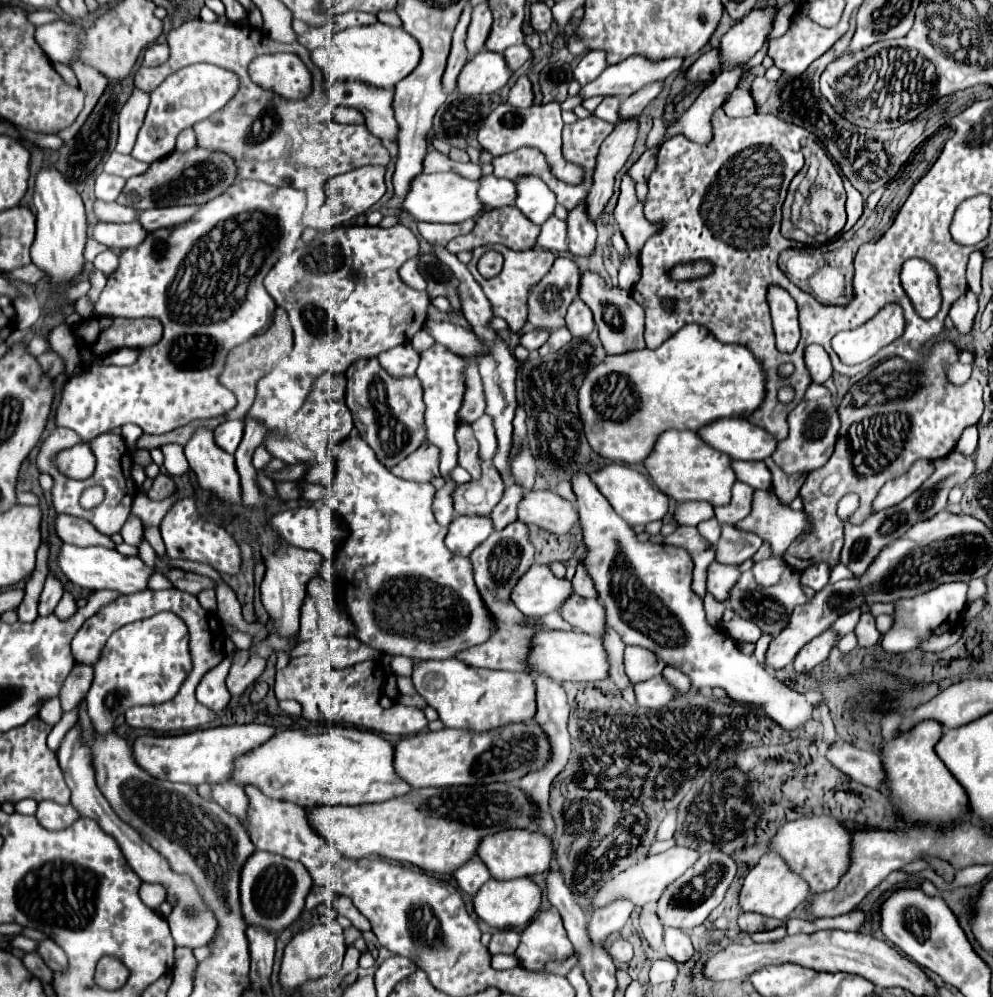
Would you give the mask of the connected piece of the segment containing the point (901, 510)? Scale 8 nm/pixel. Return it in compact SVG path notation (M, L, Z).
M952 451L948 453L946 457L934 461L936 465L936 471L924 481L924 485L914 491L910 497L906 497L902 503L890 507L890 509L884 509L884 511L878 511L874 515L870 515L864 523L860 525L852 525L846 521L846 527L844 527L844 547L840 551L840 561L858 577L862 575L868 565L874 561L874 557L882 551L884 545L888 545L892 539L900 537L906 533L906 529L910 529L914 523L920 521L920 517L924 519L930 519L934 517L936 513L940 513L942 509L946 509L946 499L948 499L948 493L952 487L966 487L966 481L972 477L974 473L974 457L976 457L976 451L972 455L964 455L964 453L958 453L958 451Z

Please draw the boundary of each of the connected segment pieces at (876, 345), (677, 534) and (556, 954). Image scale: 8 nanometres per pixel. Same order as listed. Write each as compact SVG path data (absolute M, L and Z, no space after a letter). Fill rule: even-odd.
M886 305L884 311L880 311L876 317L872 317L868 323L852 329L852 331L842 331L832 339L832 349L840 357L842 363L846 365L856 365L866 359L870 359L878 349L890 345L898 335L902 335L904 329L904 317L900 305Z
M678 527L672 535L666 537L668 545L684 547L694 561L694 593L704 597L706 593L706 571L708 565L714 561L714 545L708 543L696 527Z
M556 909L540 911L522 931L522 941L516 949L520 965L528 971L544 969L546 961L562 959L572 953L572 943Z

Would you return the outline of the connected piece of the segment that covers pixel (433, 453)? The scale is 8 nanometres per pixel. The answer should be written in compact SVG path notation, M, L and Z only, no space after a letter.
M422 443L414 453L410 453L406 459L402 459L398 465L394 465L394 475L408 479L408 481L430 481L440 475L440 451L432 447L430 443Z

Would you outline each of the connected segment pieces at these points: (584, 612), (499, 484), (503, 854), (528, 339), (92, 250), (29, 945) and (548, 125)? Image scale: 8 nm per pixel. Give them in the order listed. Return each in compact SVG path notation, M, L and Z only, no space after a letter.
M576 593L570 595L570 601L558 609L564 621L568 621L578 631L584 631L588 635L600 635L606 625L606 611L604 605L598 599L586 599Z
M486 461L486 465L482 465L482 477L478 481L470 481L454 489L452 493L454 513L456 515L490 515L494 505L502 499L504 489L506 485L498 469L494 469L494 465Z
M506 829L502 833L494 833L480 841L476 855L482 863L490 869L494 879L516 879L516 877L530 877L534 873L544 873L554 863L554 849L550 837L528 831L528 829Z
M530 331L520 337L520 345L524 345L528 351L532 351L532 349L538 349L540 345L544 345L548 337L550 337L550 331Z
M88 239L88 243L86 243L86 263L92 263L94 257L102 251L106 251L106 247L102 243L98 243L94 239Z
M17 935L11 940L11 946L23 950L24 952L33 952L37 950L38 942L23 935Z
M552 101L548 105L534 105L534 107L526 107L526 109L518 109L518 107L512 107L508 103L500 103L490 113L490 117L486 117L486 121L480 125L478 141L494 157L504 155L504 153L512 153L520 147L540 149L546 155L550 171L554 171L554 175L558 179L562 179L570 185L578 185L578 183L582 183L584 169L578 167L576 163L564 161L564 157L562 157L562 137L560 137L562 127L564 127L564 123L560 123L560 103L558 101Z

